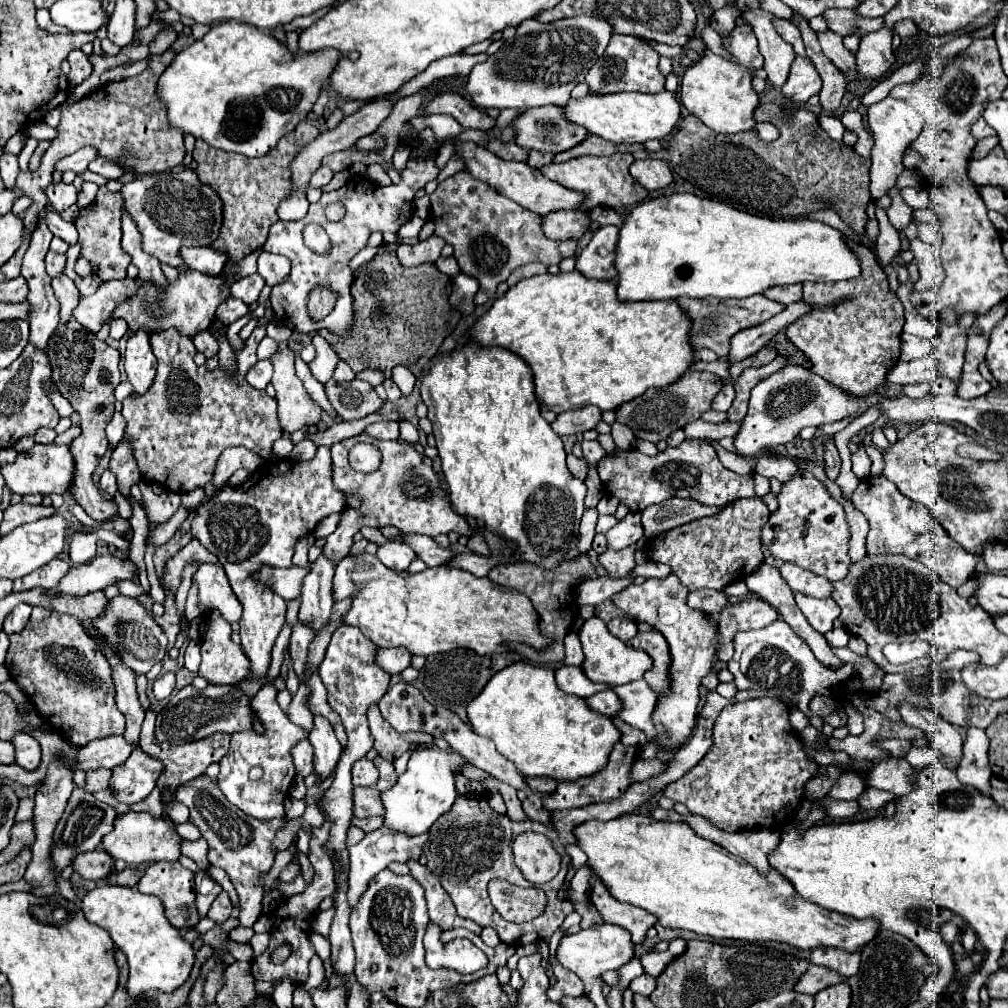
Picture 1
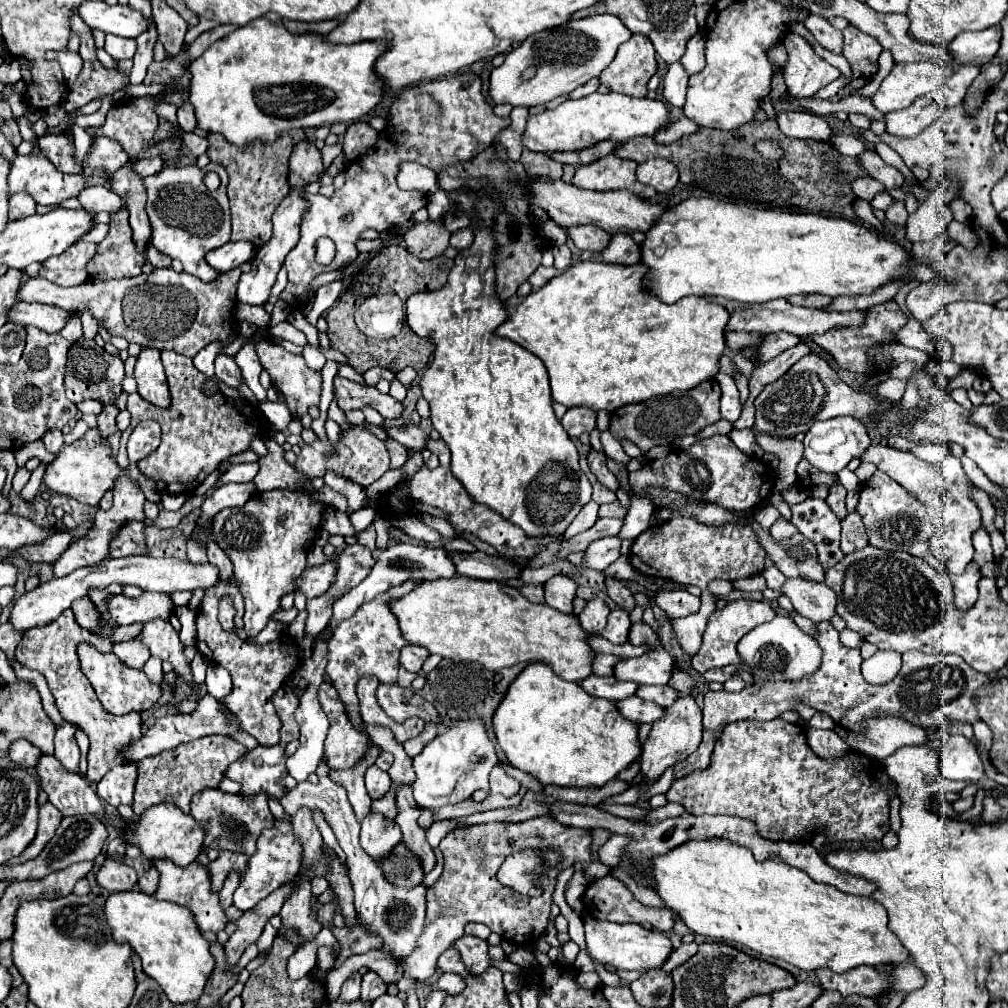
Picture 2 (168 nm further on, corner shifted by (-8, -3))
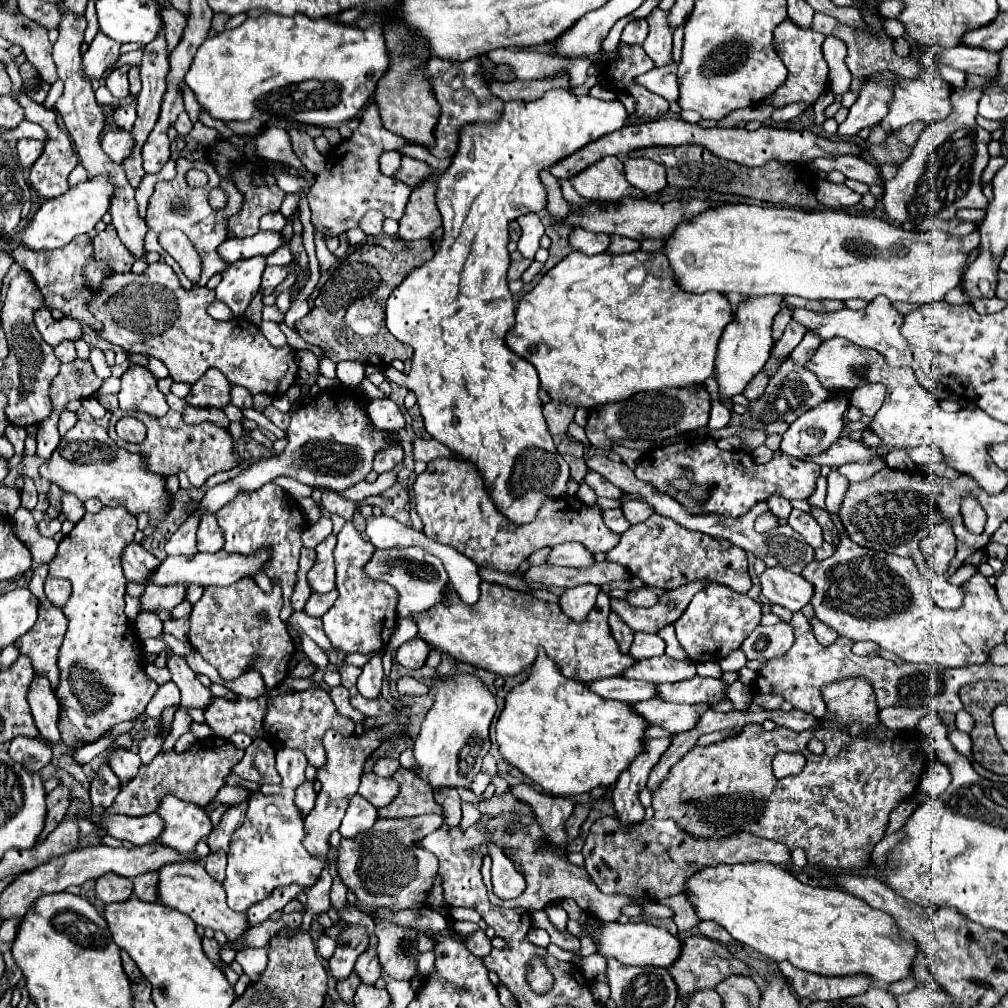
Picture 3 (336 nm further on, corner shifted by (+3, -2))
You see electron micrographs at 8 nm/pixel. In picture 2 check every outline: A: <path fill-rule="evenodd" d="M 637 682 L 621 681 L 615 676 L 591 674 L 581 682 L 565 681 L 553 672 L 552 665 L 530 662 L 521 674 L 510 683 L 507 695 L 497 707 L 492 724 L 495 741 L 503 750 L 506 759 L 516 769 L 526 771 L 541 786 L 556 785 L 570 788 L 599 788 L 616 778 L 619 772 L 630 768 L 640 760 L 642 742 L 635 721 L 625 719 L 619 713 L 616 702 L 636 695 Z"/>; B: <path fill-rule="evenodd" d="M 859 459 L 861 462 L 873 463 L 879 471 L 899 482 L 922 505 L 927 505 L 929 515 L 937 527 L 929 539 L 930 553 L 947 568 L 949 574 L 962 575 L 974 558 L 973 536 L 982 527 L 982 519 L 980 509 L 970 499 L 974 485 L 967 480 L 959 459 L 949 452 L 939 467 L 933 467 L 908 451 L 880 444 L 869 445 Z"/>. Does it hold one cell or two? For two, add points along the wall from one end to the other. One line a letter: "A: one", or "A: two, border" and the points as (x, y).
A: two, border (578, 682), (591, 695), (615, 702)
B: one

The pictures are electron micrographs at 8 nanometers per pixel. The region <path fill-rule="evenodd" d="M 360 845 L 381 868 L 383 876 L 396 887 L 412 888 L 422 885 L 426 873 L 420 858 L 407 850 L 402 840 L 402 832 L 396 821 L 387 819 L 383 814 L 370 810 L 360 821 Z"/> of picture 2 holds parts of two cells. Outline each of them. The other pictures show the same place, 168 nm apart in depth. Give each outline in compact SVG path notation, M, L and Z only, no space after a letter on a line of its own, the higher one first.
M370 810L360 821L360 845L375 862L388 858L402 841L402 832L396 821Z
M403 840L394 847L392 855L378 859L376 863L385 879L396 887L412 888L422 885L426 875L420 858L407 850Z

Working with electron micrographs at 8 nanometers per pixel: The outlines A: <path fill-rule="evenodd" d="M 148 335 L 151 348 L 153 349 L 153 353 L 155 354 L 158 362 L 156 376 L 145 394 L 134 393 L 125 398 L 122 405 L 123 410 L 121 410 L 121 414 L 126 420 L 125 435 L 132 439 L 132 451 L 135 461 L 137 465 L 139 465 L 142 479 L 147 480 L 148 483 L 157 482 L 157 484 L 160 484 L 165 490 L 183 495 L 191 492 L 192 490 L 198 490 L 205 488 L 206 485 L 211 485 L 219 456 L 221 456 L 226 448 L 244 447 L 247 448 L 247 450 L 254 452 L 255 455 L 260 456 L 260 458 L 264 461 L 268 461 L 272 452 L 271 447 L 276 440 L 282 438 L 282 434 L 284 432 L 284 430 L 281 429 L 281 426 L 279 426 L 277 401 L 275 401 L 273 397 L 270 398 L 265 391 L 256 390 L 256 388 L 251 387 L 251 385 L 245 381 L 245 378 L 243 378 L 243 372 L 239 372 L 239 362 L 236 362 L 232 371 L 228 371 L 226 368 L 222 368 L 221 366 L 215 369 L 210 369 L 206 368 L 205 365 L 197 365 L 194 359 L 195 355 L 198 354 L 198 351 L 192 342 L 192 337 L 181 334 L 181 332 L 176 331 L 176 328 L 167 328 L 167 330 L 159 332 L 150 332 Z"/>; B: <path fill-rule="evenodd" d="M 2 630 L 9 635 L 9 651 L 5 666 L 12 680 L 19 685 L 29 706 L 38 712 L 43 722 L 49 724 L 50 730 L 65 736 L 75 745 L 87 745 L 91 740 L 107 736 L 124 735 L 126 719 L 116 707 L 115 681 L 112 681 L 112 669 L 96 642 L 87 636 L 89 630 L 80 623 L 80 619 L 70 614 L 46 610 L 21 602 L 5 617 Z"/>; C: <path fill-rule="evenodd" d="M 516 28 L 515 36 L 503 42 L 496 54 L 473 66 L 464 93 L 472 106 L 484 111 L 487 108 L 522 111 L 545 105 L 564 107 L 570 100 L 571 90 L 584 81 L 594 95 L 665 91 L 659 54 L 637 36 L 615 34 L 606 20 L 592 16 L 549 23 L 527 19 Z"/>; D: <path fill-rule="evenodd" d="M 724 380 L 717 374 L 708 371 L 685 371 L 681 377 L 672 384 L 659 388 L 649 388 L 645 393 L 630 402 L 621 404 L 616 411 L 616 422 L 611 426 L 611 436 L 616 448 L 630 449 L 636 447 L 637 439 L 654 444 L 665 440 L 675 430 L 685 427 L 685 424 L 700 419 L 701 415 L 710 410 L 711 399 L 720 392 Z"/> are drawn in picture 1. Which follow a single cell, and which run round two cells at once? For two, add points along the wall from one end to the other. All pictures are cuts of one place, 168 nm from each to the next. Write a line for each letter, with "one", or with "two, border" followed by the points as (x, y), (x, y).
A: one
B: two, border (34, 607), (30, 611), (23, 629), (12, 632), (9, 635)
C: two, border (614, 33), (609, 38), (602, 54), (584, 75), (585, 80)
D: two, border (616, 422), (625, 424), (638, 438)

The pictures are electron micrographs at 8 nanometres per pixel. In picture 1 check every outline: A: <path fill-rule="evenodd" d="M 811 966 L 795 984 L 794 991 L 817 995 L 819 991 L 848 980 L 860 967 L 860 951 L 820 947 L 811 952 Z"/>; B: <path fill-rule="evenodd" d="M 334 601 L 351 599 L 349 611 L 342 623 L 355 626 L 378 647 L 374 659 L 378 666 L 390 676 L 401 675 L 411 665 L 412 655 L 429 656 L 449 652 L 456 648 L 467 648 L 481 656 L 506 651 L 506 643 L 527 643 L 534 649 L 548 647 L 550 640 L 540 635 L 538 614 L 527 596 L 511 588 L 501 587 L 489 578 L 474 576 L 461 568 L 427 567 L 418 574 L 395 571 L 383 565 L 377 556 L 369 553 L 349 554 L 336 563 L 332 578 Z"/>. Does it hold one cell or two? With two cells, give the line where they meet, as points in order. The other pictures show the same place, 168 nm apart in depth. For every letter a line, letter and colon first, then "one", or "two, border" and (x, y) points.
A: two, border (811, 963), (836, 970), (848, 978)
B: two, border (378, 648), (403, 646), (411, 655)

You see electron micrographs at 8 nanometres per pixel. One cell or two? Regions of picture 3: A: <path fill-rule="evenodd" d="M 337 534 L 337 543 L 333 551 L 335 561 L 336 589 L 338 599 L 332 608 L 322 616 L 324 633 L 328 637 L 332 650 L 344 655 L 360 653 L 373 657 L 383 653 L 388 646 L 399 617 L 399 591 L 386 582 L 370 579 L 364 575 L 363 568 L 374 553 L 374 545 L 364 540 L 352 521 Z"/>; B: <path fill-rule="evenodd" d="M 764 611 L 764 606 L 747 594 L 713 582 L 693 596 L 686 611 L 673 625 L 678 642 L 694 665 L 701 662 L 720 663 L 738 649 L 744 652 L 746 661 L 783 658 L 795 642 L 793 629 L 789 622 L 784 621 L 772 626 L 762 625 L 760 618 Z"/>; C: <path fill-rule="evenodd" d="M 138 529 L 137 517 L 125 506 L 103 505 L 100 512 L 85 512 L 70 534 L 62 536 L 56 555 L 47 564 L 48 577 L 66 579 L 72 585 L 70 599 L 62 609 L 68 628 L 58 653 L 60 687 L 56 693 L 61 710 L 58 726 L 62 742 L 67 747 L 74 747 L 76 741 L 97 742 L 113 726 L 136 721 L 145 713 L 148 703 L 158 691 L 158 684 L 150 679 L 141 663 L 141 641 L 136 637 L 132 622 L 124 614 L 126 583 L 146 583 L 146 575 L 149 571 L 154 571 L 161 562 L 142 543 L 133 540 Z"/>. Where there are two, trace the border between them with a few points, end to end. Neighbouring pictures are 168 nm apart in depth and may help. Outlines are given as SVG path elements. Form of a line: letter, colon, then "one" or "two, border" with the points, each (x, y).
A: one
B: two, border (761, 624), (741, 642), (741, 648)
C: two, border (132, 538), (123, 548), (120, 555), (122, 573), (128, 580)

